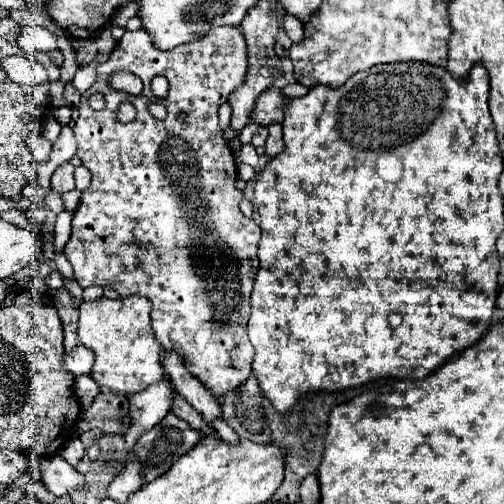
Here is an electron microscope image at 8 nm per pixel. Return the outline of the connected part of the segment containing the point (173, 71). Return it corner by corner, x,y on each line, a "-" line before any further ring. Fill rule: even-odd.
217,27
213,31
209,31
205,37
197,39
197,41
191,41
191,43
185,43
185,45
179,45
171,51
159,51
153,43
151,43
151,37
145,29
139,29
139,31
125,31
125,35
121,37
121,41
115,45
111,57
97,67
97,81
93,83
93,87
89,87
83,95
81,95
81,103
79,103
79,117
75,121
75,127
73,127
73,133
75,133
75,139
77,139
77,157
83,161
83,165
91,171
91,185
83,191
81,195
81,203
79,203
79,209
75,211
73,215
73,229
71,229
71,239
69,243
65,245
63,253
65,257
69,259
71,267
73,267
73,277
75,281
85,289
85,287
91,287
91,285
99,285
99,287
111,287
115,289
121,297
129,297
129,295
141,295
141,297
147,297
153,305
153,331
155,331
155,337
157,341
163,345
163,349
175,349
183,359
185,359
185,367
207,387
211,389
213,395
225,395
227,391
231,389
237,389
237,385
241,385
249,375
251,375
251,363
253,363
253,345
249,343
247,339
247,319
249,319
249,313
251,313
251,307
249,307
249,297
251,297
251,289
253,289
253,281
255,281
255,275
257,275
257,269
259,269
259,259
257,259
257,243
259,243
259,237
261,237
261,229
259,225
253,221
253,219
247,219
241,211
239,211
239,203
243,199
243,193
235,187
235,181
237,181
237,165
235,165
235,155
233,155
233,149
229,147
229,143
223,139
223,131
221,131
221,125
219,125
219,117
217,117
217,109
221,103
227,101
229,93
237,87
243,85
245,81
245,73
247,73
247,45
245,45
245,39
241,35
241,29
239,27
-
113,71
131,71
133,75
137,75
141,81
143,81
143,91
141,95
129,95
129,93
123,93
123,91
113,91
109,85
107,85
107,77
113,73
-
153,77
165,77
169,81
169,91
167,91
167,97
161,99
161,103
165,103
167,107
167,119
159,121
155,119
149,111
147,111
147,103
149,101
155,101
155,95
151,93
151,81
-
93,93
101,93
105,97
105,109
103,111
95,111
91,109
89,105
89,97
-
121,101
131,101
137,109
137,119
133,123
117,123
115,121
115,111
119,107
-
179,113
185,113
187,115
187,123
181,123
177,119
-
189,203
193,203
195,207
203,207
205,213
187,213
189,209
-
193,229
201,229
203,235
197,237
193,235

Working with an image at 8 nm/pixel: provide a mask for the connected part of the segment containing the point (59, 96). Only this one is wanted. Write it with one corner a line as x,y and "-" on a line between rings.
55,81
55,83
51,83
51,103
53,105
65,105
65,97
63,97
63,89
65,89
65,85
61,83
61,81

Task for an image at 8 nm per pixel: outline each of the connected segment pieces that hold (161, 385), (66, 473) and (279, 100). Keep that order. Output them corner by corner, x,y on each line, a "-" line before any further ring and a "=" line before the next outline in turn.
163,379
157,385
151,385
149,389
131,395
129,403
131,403
133,423
131,423
131,429
125,435
125,441
127,441
127,447
131,451
129,463
137,463
137,461
133,461
135,459
133,445
145,431
149,431
153,425
157,425
157,421
161,421
171,411
173,385
171,385
171,381
=
53,455
53,457
31,457
29,459
29,467
25,469
25,475
31,475
33,481
39,481
55,497
71,493
75,487
83,485
83,475
77,473
59,455
=
269,89
257,97
255,109
251,113
251,121
261,127
283,123
283,105
285,105
285,97
279,93
279,89

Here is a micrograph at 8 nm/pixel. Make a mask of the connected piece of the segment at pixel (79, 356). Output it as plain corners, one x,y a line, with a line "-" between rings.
77,345
73,347
69,353
65,353
63,361
65,361
65,367
73,373
73,375
89,375
91,367
93,367
93,351
85,345

